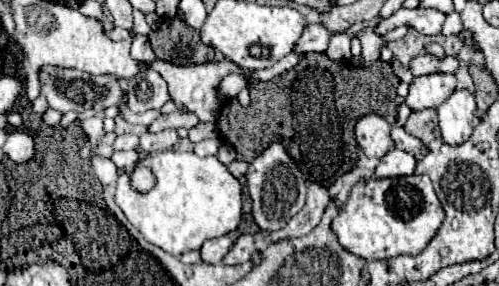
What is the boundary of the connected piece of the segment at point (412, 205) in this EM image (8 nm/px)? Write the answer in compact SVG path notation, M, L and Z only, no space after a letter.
M414 173L384 179L368 177L358 179L352 187L346 203L332 221L332 231L348 253L366 261L378 261L396 255L420 253L442 225L442 219L444 209L434 193L432 181L426 175Z

